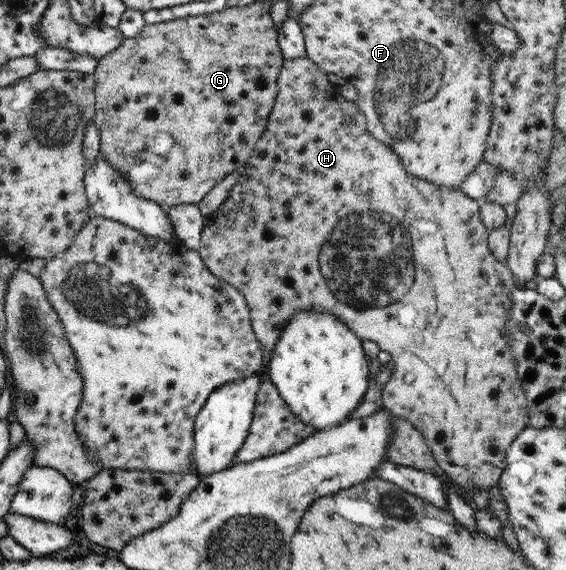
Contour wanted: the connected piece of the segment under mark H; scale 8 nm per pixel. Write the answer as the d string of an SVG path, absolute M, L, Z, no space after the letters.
M305 56L284 59L277 75L276 84L278 92L274 99L273 108L271 108L271 112L269 113L266 128L251 150L251 155L247 158L245 166L241 168L242 171L237 182L235 182L230 189L227 199L225 199L214 212L211 212L203 219L200 245L196 250L199 254L199 258L201 258L201 262L203 262L203 265L209 272L211 272L211 275L217 276L219 279L222 279L225 283L232 285L235 289L238 289L241 292L241 295L248 305L247 309L251 329L253 330L255 337L257 337L257 341L259 341L261 349L263 349L263 353L265 353L267 359L271 357L273 347L275 347L275 343L279 341L281 329L287 325L287 321L289 321L293 315L297 315L297 311L299 311L299 313L301 313L301 311L323 311L323 313L329 313L329 315L333 315L337 321L341 321L341 323L343 323L343 325L345 325L345 327L347 327L351 333L354 333L360 340L375 342L381 351L387 351L391 357L393 370L390 373L391 377L389 377L389 381L387 381L386 385L381 389L380 399L382 401L382 407L389 410L393 416L407 420L415 429L417 429L417 431L419 431L419 433L421 433L424 440L427 442L427 447L432 451L435 463L437 467L439 467L442 477L448 480L451 485L459 487L463 495L471 496L473 489L481 489L481 491L488 492L491 487L498 485L500 473L505 467L504 457L507 447L509 447L509 444L515 439L515 436L527 427L528 415L527 397L525 397L525 393L521 392L521 383L519 382L519 379L517 379L517 373L515 373L515 361L513 360L513 357L511 357L511 349L509 349L509 333L507 332L507 327L510 322L509 310L511 310L511 290L517 286L506 263L497 261L497 259L495 259L489 252L486 243L486 227L481 223L481 218L479 218L479 200L467 197L467 195L461 193L461 190L459 189L455 190L453 188L449 189L443 186L435 186L435 184L428 183L425 179L416 179L415 177L408 175L402 167L400 158L397 158L397 155L393 153L393 150L382 145L367 132L365 117L359 112L359 108L356 107L356 104L347 101L345 98L341 98L338 92L338 87L329 82L325 73L315 65L315 62L312 62Z

